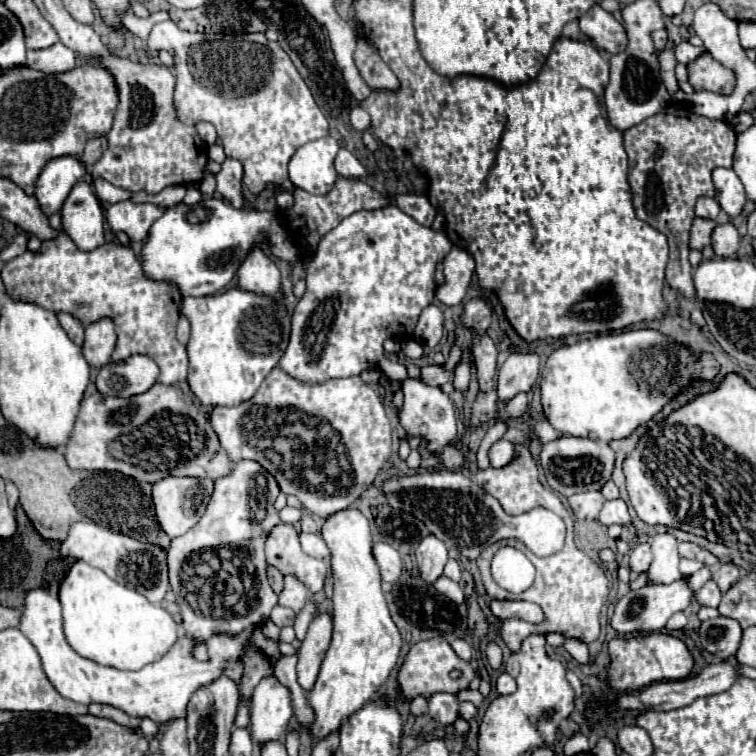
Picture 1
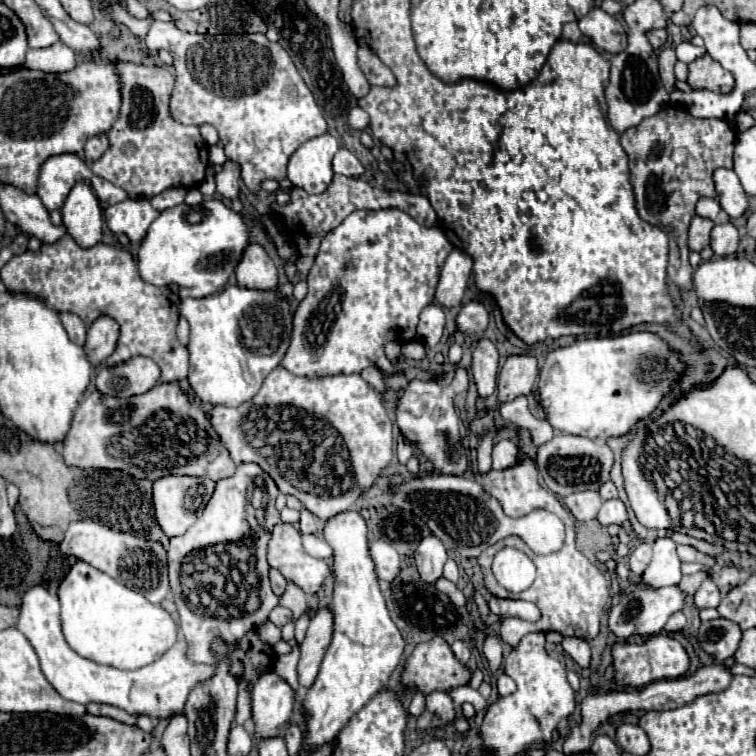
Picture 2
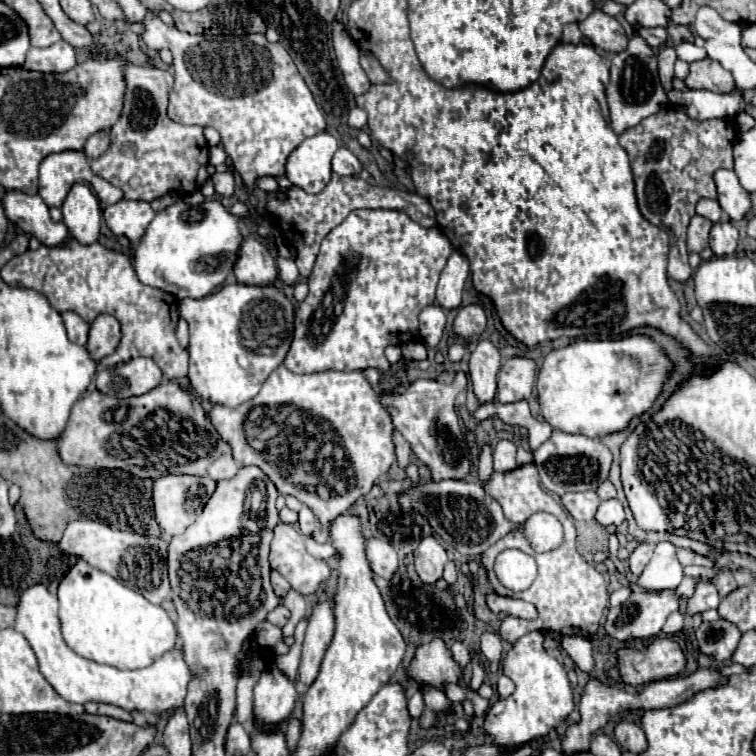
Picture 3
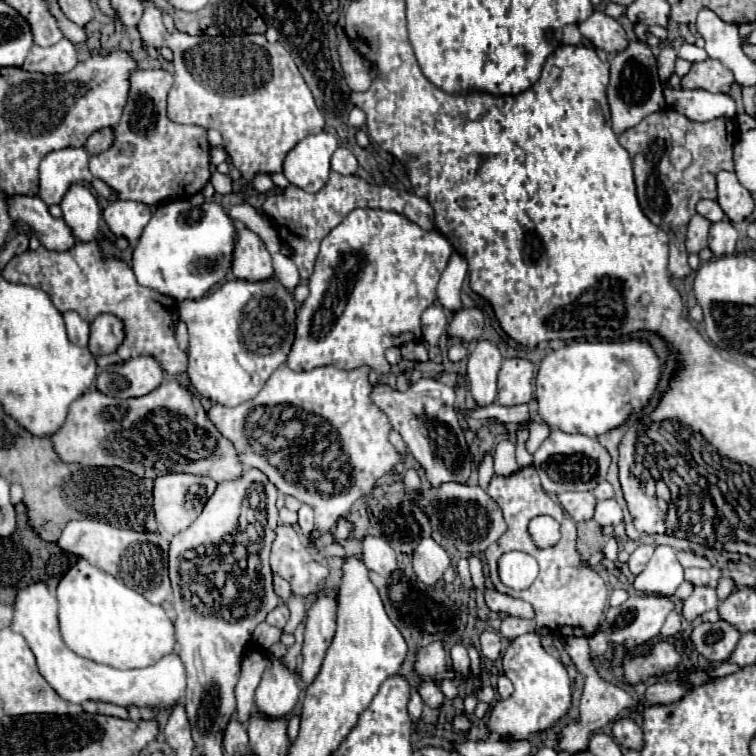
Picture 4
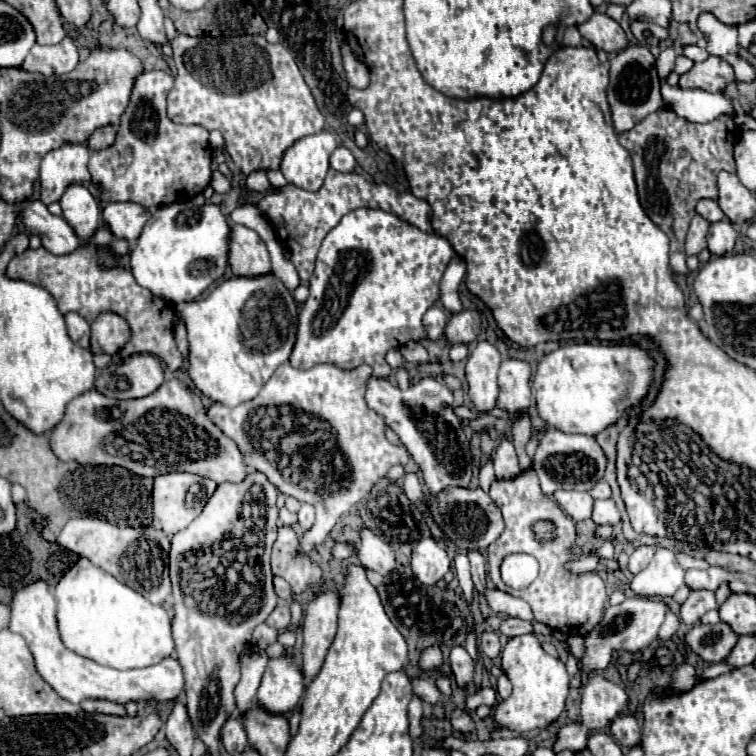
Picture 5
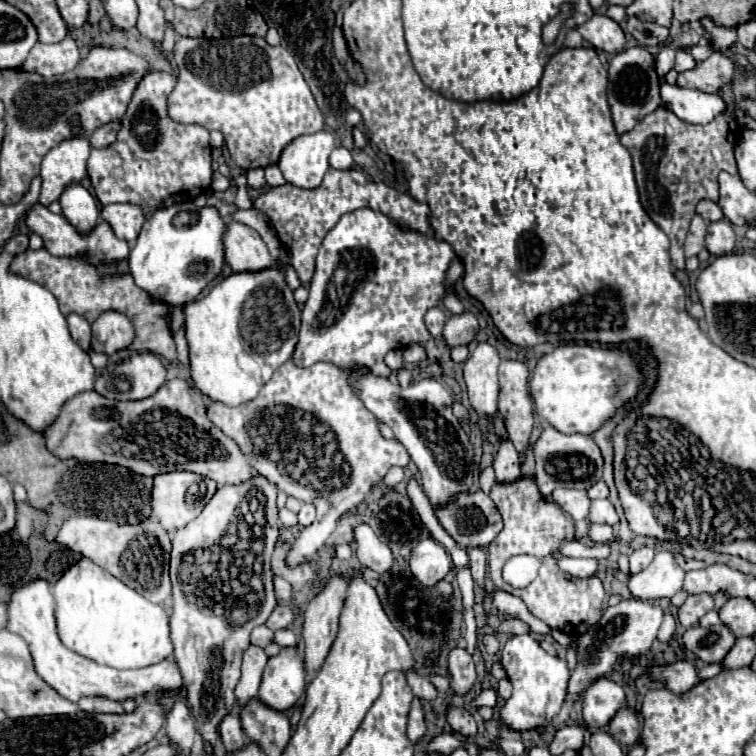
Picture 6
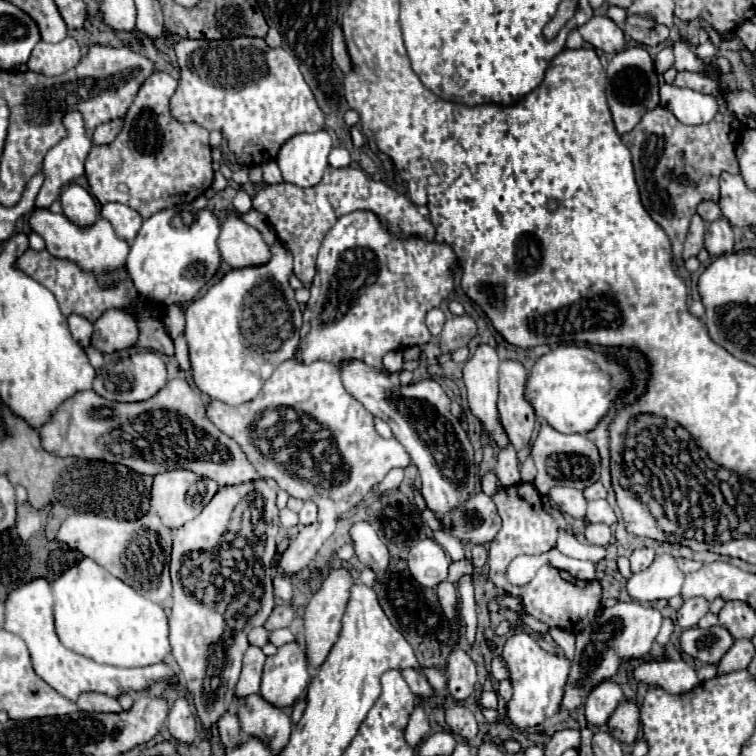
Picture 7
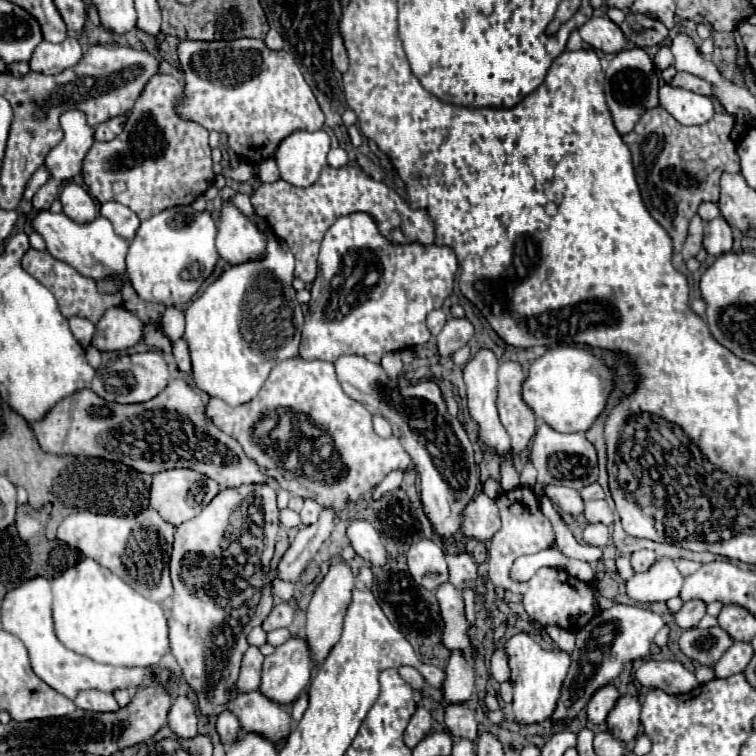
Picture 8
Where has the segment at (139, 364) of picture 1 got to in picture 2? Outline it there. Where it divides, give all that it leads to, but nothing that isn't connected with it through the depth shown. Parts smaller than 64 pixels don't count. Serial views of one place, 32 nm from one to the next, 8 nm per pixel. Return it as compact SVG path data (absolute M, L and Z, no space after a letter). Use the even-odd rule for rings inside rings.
M136 356L130 358L122 366L100 368L96 376L96 388L102 394L130 398L136 394L144 394L160 382L160 368L152 358Z

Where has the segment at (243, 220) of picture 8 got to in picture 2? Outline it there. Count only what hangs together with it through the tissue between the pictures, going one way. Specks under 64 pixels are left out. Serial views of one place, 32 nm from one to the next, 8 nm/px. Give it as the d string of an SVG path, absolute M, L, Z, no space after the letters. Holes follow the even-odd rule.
M248 242L242 260L236 266L236 278L238 284L244 288L276 290L278 268L258 242Z

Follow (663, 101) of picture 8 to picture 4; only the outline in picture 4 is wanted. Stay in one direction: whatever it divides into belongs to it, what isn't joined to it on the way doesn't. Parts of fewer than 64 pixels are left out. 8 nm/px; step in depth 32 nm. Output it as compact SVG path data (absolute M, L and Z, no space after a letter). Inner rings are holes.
M664 84L666 104L692 122L710 122L714 118L736 114L736 104L728 94L710 94L706 90L676 90Z

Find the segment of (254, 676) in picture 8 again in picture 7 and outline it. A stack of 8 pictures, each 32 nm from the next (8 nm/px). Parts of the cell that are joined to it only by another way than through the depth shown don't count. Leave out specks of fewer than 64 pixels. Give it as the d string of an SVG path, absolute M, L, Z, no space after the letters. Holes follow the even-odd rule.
M250 646L244 654L244 664L242 664L242 674L236 684L236 696L248 696L258 692L260 688L260 676L262 676L262 666L264 666L266 656L262 654L260 648Z

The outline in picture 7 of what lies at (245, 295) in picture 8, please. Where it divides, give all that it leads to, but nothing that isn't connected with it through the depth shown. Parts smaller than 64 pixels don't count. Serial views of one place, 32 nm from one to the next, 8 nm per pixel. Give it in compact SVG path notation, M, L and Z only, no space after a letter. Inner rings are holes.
M276 240L270 246L270 260L266 264L226 272L220 282L186 308L184 338L190 348L192 378L204 394L228 406L240 406L256 398L272 368L294 358L302 310L290 286L292 270L294 260L288 246Z

